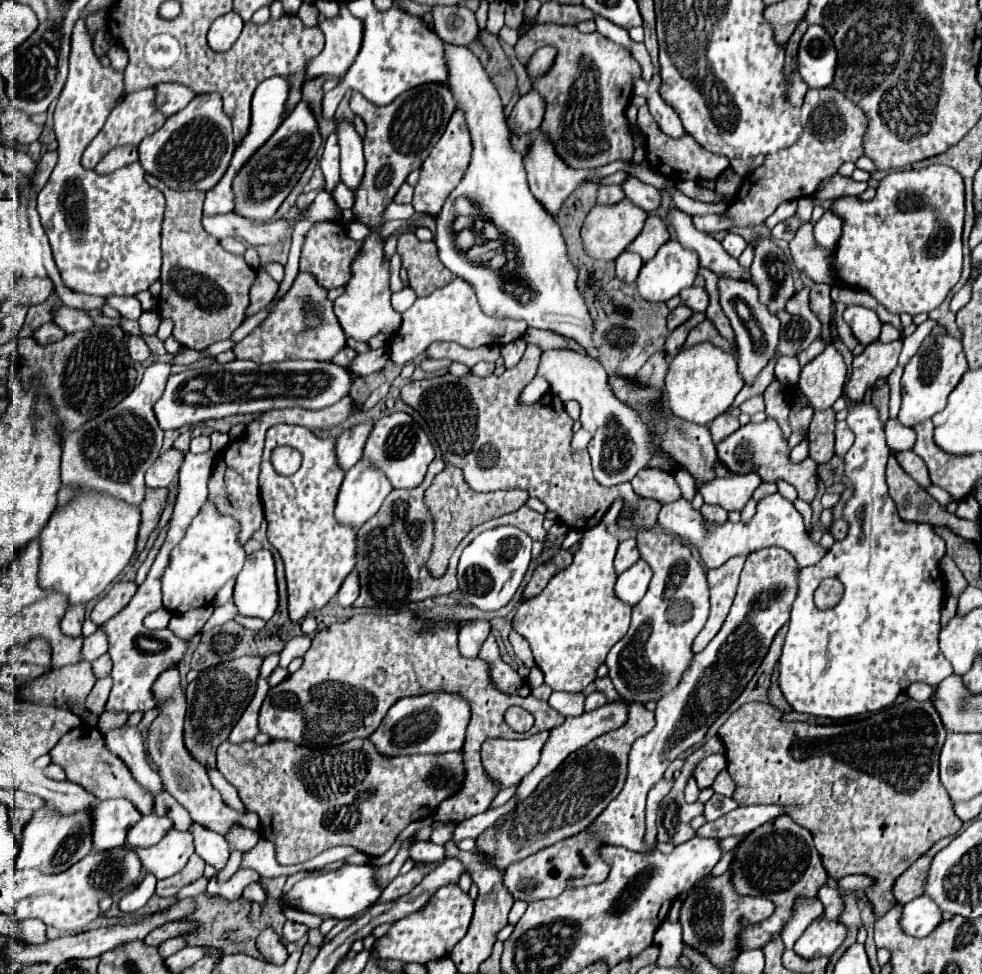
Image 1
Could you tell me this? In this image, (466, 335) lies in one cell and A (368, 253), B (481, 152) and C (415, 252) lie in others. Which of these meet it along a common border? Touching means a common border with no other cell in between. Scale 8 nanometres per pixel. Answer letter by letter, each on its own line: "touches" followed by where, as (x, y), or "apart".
A: touches (400, 325)
B: touches (483, 310)
C: touches (436, 289)

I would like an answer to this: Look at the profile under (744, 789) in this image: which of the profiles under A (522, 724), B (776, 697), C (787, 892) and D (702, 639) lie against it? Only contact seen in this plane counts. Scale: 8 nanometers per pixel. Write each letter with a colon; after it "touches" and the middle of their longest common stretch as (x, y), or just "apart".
A: apart
B: touches (774, 707)
C: touches (812, 840)
D: apart

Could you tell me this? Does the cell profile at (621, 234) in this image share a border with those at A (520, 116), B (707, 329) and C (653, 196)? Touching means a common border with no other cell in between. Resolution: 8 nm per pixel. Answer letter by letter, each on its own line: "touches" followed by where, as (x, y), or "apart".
A: apart
B: apart
C: touches (635, 204)

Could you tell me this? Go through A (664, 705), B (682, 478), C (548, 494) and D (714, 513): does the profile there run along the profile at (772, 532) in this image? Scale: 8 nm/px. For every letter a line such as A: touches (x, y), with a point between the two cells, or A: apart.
A: touches (782, 548)
B: touches (686, 499)
C: touches (658, 513)
D: touches (709, 519)

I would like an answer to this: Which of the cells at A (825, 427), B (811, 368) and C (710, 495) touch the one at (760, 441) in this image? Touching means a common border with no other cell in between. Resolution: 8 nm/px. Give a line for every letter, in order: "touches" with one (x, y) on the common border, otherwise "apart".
A: touches (813, 460)
B: apart
C: touches (754, 472)

